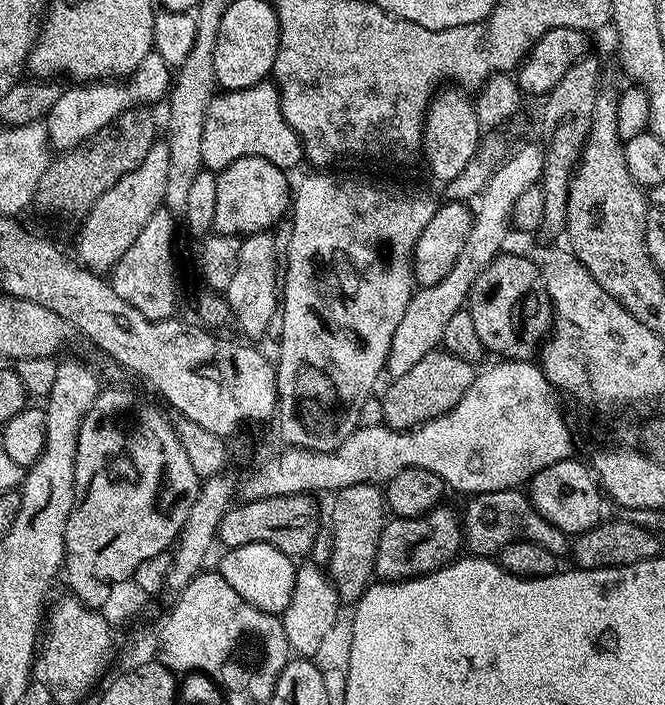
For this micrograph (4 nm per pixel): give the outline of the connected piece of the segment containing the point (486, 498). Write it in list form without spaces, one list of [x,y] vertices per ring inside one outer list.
[[[507,488],[497,492],[481,492],[473,495],[468,509],[462,512],[462,544],[473,556],[485,558],[495,557],[510,542],[525,540],[534,546],[542,546],[550,550],[557,558],[564,558],[570,552],[570,537],[568,533],[558,530],[534,506],[529,503],[525,493],[520,490]]]

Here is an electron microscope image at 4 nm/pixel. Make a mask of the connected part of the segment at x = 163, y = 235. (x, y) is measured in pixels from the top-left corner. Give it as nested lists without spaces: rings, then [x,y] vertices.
[[[163,206],[154,214],[150,214],[150,222],[146,222],[138,238],[134,238],[134,246],[130,246],[130,250],[126,250],[122,258],[118,258],[110,273],[114,294],[118,294],[122,302],[128,302],[130,306],[134,306],[134,310],[138,310],[138,314],[150,320],[170,320],[175,313],[172,312],[176,308],[176,272],[172,269],[172,243],[176,240],[176,224],[178,228],[177,217]]]

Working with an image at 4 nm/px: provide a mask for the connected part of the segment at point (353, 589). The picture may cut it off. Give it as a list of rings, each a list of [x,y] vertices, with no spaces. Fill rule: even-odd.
[[[355,484],[340,489],[331,500],[332,553],[326,572],[341,601],[352,606],[374,580],[378,538],[386,523],[386,496],[377,485]]]

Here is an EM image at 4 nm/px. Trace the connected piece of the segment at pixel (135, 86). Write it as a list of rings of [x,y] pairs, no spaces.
[[[150,51],[146,58],[123,82],[80,82],[65,87],[58,102],[46,117],[46,127],[51,147],[56,150],[77,148],[83,140],[89,140],[98,130],[102,130],[111,120],[122,115],[127,108],[153,106],[167,97],[174,79],[173,69],[156,51]]]

